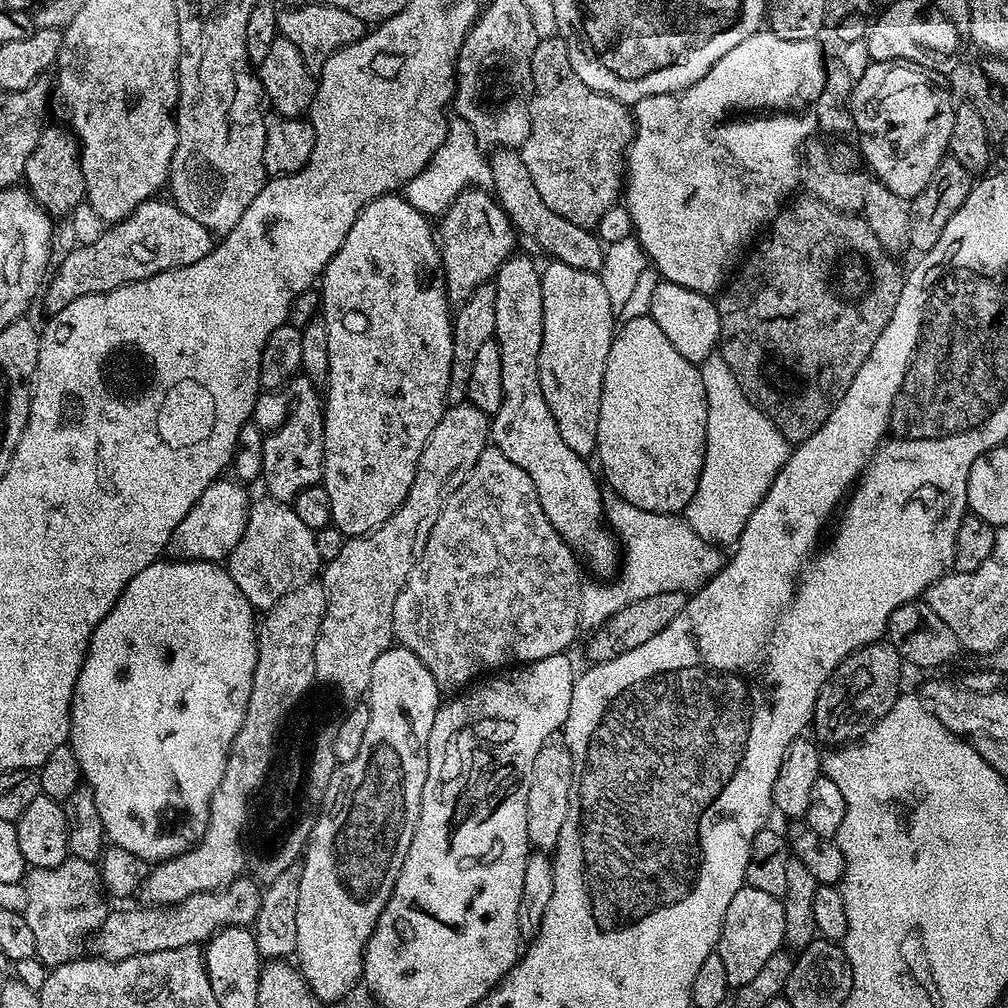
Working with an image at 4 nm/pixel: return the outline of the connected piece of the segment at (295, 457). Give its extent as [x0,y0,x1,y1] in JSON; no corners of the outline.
[254,374,324,502]

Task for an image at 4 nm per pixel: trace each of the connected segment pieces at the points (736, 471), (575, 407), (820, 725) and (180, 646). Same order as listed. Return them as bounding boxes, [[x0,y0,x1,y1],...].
[[581,364,790,629],[540,262,618,458],[811,641,902,746],[68,558,258,862]]

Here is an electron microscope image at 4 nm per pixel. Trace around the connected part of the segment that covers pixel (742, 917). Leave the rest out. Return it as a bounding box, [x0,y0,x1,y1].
[718,886,786,989]

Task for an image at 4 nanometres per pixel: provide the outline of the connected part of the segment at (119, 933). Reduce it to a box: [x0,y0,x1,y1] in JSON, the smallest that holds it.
[90,874,261,960]

